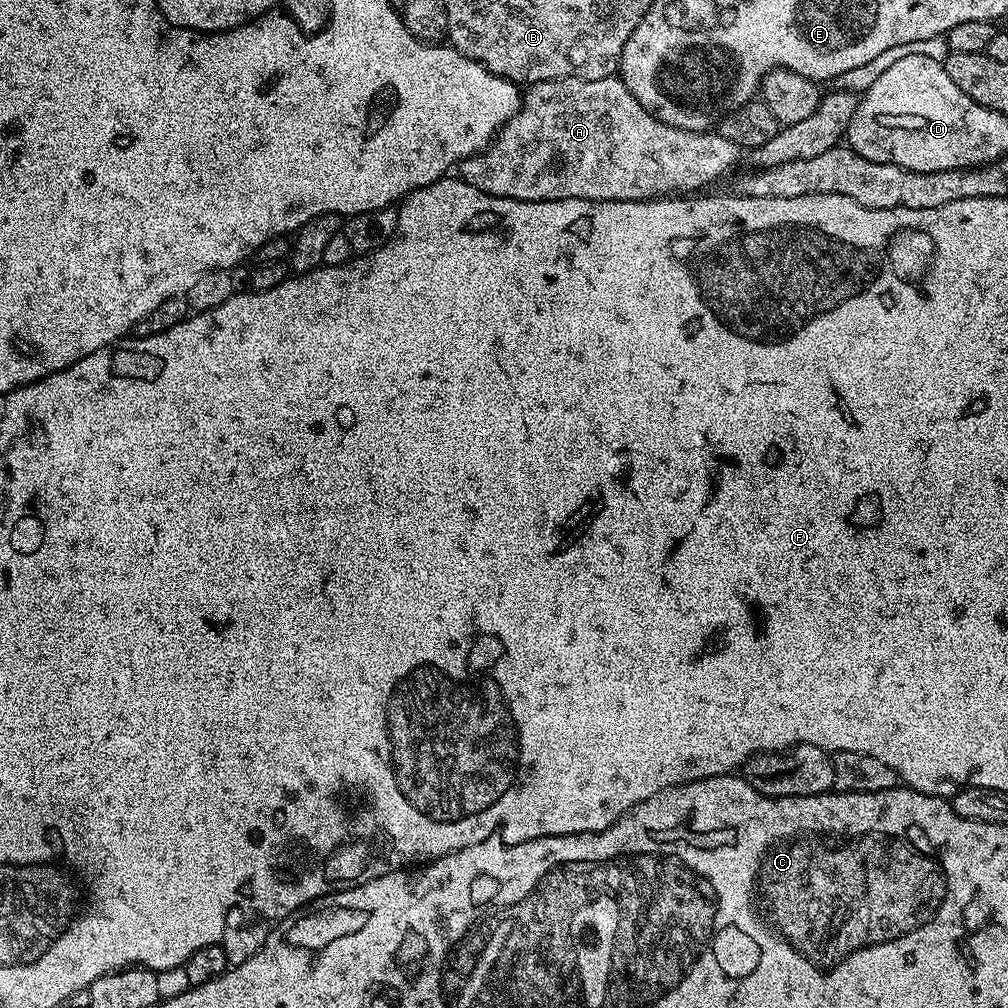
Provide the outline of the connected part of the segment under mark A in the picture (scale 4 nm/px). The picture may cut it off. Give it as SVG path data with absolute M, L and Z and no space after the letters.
M615 75L597 80L579 80L573 76L568 80L544 80L541 84L531 85L527 89L526 99L516 115L510 117L504 127L496 134L495 140L488 145L487 149L469 160L463 161L462 178L470 186L474 186L479 192L485 192L491 196L501 196L511 200L655 200L667 197L669 194L688 194L691 188L712 180L715 176L723 174L727 168L736 164L736 159L742 156L742 149L726 137L721 136L719 131L709 130L707 132L691 132L682 130L678 126L664 124L653 112L648 112L642 102L638 100L625 86L623 80Z

